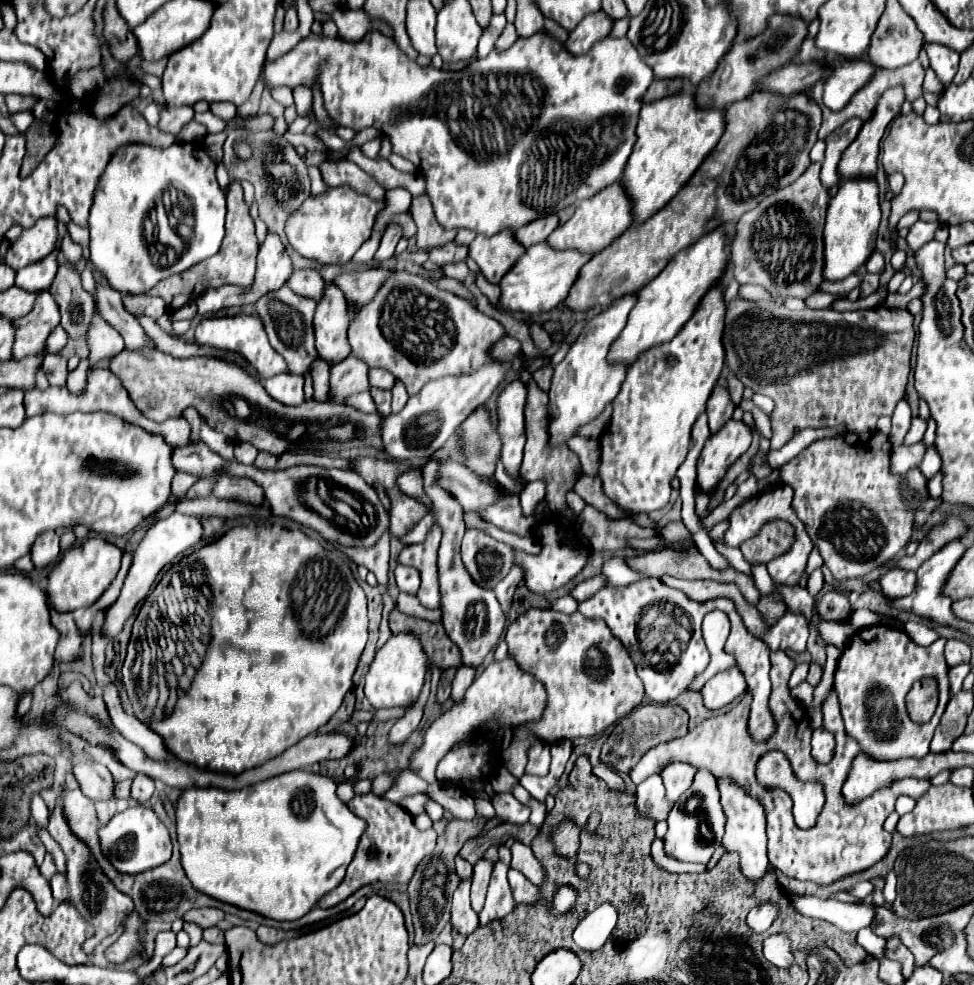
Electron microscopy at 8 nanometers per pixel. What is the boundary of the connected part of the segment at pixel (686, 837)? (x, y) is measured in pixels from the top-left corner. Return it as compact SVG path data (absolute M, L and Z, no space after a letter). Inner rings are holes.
M699 769L694 776L692 787L674 803L670 815L668 815L668 833L664 837L664 849L668 855L672 855L678 861L690 861L690 863L708 863L716 845L720 845L724 835L726 815L720 805L720 793L716 789L716 779L706 769ZM690 797L698 797L700 805L696 811L686 809L686 801Z

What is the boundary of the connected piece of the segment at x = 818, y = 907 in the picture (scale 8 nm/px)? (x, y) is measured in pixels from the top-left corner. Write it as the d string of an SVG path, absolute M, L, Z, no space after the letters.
M790 895L792 905L806 917L828 921L842 931L860 931L870 927L876 911L870 905L846 905L840 901L822 901L818 897L794 897Z

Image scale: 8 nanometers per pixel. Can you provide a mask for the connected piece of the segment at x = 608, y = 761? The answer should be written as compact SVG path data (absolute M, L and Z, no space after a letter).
M653 703L645 705L644 712L641 705L628 713L608 735L608 739L602 747L602 753L600 753L600 761L604 765L612 765L612 769L616 769L620 773L628 773L640 761L640 757L646 751L650 751L652 747L678 739L678 737L684 737L688 733L688 713L678 705L662 705L662 707L664 709L658 711L658 717L655 717L655 704Z

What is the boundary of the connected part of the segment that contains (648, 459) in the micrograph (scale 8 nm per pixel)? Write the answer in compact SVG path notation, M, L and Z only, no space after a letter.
M722 287L710 289L692 319L668 343L644 351L630 365L620 395L612 401L612 417L606 435L600 437L598 477L608 499L628 517L664 509L670 501L672 479L686 459L694 421L706 409L706 401L724 369L724 311Z

